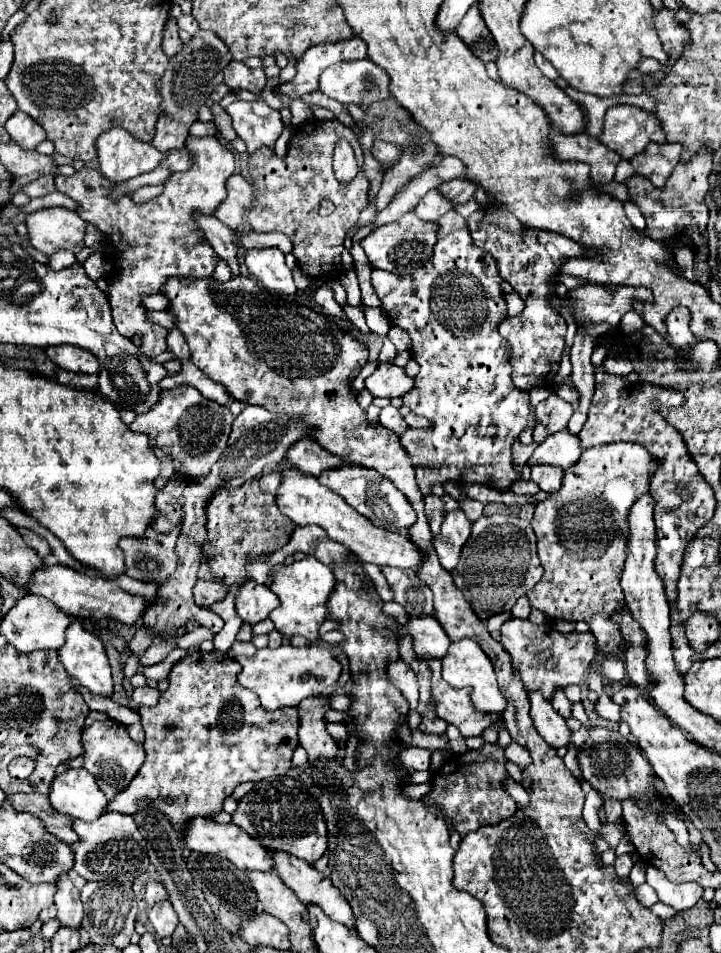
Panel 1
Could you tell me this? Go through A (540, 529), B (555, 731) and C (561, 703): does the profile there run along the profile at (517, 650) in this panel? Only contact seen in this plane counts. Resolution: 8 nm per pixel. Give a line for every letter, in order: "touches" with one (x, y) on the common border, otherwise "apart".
A: touches (596, 642)
B: touches (541, 694)
C: touches (555, 694)

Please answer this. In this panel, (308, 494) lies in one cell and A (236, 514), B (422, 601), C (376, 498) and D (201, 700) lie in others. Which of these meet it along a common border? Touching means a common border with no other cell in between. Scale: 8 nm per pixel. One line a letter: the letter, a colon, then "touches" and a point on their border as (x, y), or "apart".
A: touches (282, 512)
B: touches (400, 567)
C: touches (356, 510)
D: apart

